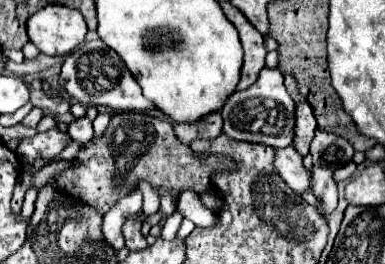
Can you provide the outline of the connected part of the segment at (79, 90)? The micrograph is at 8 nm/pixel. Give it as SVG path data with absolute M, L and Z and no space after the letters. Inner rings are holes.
M101 39L95 41L85 41L79 45L79 49L73 49L71 55L67 55L61 75L59 75L59 85L65 89L71 97L75 97L79 103L87 107L103 105L111 109L121 109L121 111L145 111L153 109L153 103L143 97L137 81L131 77L129 69L123 65L123 61L117 57L115 51L107 49Z

